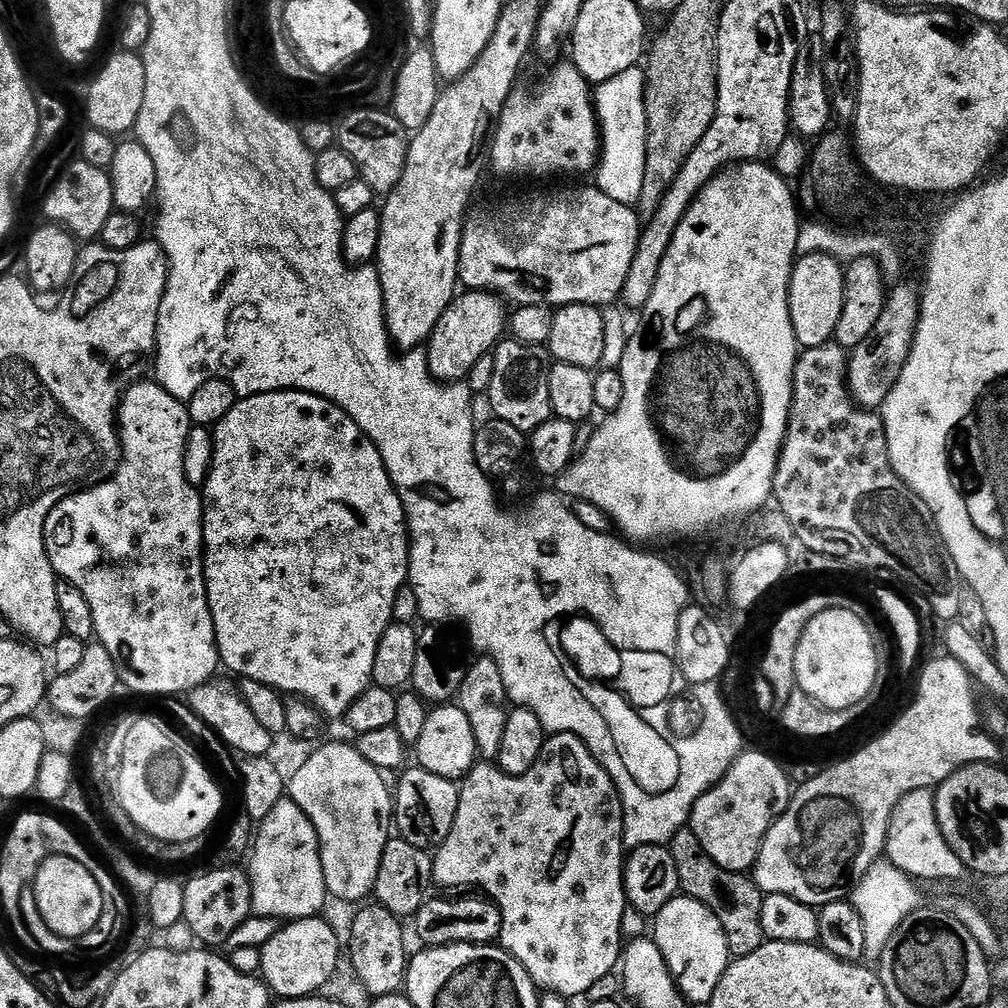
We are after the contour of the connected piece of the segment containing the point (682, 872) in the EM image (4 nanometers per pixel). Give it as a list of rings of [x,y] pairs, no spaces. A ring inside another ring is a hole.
[[[686,826],[674,834],[670,847],[674,867],[678,869],[680,892],[714,910],[714,918],[718,918],[718,922],[722,922],[722,930],[726,930],[728,950],[733,957],[754,954],[754,950],[766,943],[762,930],[762,902],[765,893],[761,892],[755,879],[743,872],[731,872],[718,866],[718,862],[706,854],[702,842],[698,842],[691,827]]]

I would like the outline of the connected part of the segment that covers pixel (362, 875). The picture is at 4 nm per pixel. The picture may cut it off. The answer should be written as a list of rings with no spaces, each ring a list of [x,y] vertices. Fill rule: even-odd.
[[[351,743],[323,744],[294,774],[290,798],[308,815],[318,834],[329,897],[352,904],[376,891],[378,866],[394,828],[394,792],[384,781],[385,773],[366,762]]]

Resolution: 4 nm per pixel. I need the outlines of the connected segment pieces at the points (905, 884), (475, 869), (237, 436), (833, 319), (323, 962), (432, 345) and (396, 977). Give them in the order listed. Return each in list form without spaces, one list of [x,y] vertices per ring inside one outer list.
[[[877,862],[865,872],[868,873],[861,878],[860,885],[853,890],[850,902],[862,916],[862,926],[866,934],[864,955],[869,961],[872,959],[872,962],[876,962],[884,952],[886,942],[890,942],[894,930],[898,930],[898,926],[911,912],[921,907],[922,900],[916,890],[917,881],[892,864]]]
[[[557,732],[545,739],[538,762],[534,762],[534,766],[530,766],[526,774],[507,776],[495,763],[477,762],[472,765],[459,789],[458,814],[454,814],[454,826],[450,826],[450,834],[446,834],[446,838],[434,852],[433,881],[444,888],[481,888],[484,891],[481,893],[490,897],[504,919],[499,943],[504,951],[511,954],[527,970],[537,989],[565,998],[583,997],[590,990],[590,986],[594,986],[594,982],[617,971],[622,951],[620,931],[624,928],[624,908],[626,912],[629,907],[628,898],[624,895],[624,807],[610,774],[577,736],[569,732]]]
[[[295,390],[287,392],[263,392],[257,396],[246,396],[237,399],[235,406],[226,414],[226,418],[222,418],[219,424],[215,425],[214,439],[216,445],[214,446],[212,468],[208,471],[208,479],[202,485],[202,499],[204,501],[204,581],[206,582],[206,594],[208,595],[210,614],[214,618],[214,634],[216,635],[216,645],[220,651],[220,663],[225,669],[228,667],[230,671],[237,672],[237,677],[253,680],[254,682],[262,682],[266,686],[276,689],[281,694],[304,697],[325,717],[347,717],[353,702],[372,684],[374,656],[378,654],[378,642],[382,642],[382,634],[386,634],[389,624],[393,623],[392,611],[395,608],[399,591],[408,584],[408,549],[410,547],[408,519],[404,513],[404,503],[401,502],[399,494],[396,493],[396,487],[392,485],[390,474],[382,462],[382,454],[378,454],[376,444],[370,442],[370,438],[365,436],[363,430],[337,404],[331,404],[330,401],[309,392],[298,392]]]
[[[825,252],[801,255],[792,266],[788,301],[790,302],[790,322],[794,322],[797,345],[805,349],[829,343],[836,335],[838,318],[842,318],[844,268],[841,261],[827,256]]]
[[[324,918],[293,920],[285,923],[281,932],[276,932],[262,944],[262,966],[259,975],[268,985],[273,997],[280,1000],[300,1000],[303,996],[317,995],[336,972],[342,956],[342,940],[324,921]]]
[[[468,290],[463,294],[457,295],[448,305],[426,341],[428,369],[441,382],[463,381],[474,362],[489,355],[509,327],[510,312],[504,309],[505,301],[499,295],[483,290]]]
[[[379,906],[364,908],[352,920],[352,937],[346,940],[346,952],[352,955],[352,968],[369,997],[389,996],[400,992],[406,984],[410,952],[404,949],[401,917]]]

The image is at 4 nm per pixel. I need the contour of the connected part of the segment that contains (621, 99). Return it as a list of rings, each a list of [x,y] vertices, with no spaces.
[[[637,66],[622,70],[604,84],[595,85],[594,103],[600,125],[602,151],[594,173],[600,191],[623,204],[635,205],[643,188],[646,165],[646,106],[644,105],[645,69]]]

